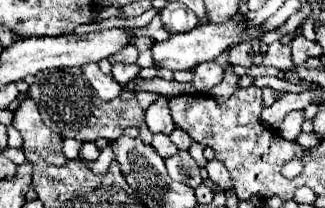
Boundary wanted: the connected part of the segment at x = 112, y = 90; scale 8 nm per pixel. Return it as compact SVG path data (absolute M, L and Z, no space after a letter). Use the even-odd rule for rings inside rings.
M90 63L88 67L82 67L84 75L88 77L88 81L92 83L92 87L96 89L98 97L102 101L112 101L122 93L122 85L118 81L114 81L110 75L104 75L96 63Z

